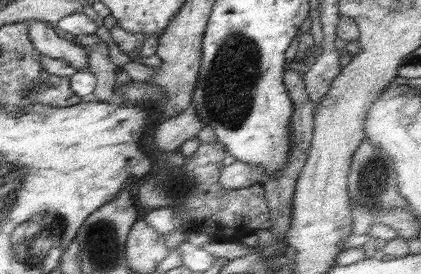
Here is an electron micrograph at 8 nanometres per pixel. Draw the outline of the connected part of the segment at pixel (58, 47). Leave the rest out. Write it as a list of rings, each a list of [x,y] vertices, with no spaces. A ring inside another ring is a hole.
[[[31,21],[28,24],[28,35],[40,51],[41,55],[48,58],[66,61],[76,70],[89,68],[87,50],[72,41],[66,41],[58,37],[52,27]]]

